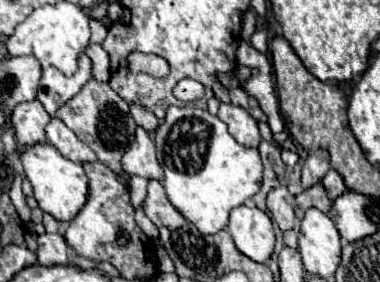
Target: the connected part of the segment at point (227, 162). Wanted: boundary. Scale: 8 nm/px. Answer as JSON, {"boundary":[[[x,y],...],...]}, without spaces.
{"boundary":[[[169,107],[165,113],[165,121],[157,127],[155,145],[157,145],[157,159],[165,171],[163,187],[167,191],[169,201],[203,235],[215,235],[223,231],[229,223],[231,209],[243,205],[261,187],[263,165],[261,165],[259,151],[239,145],[227,133],[227,125],[219,117],[211,115],[209,111],[203,111],[197,107]]]}

